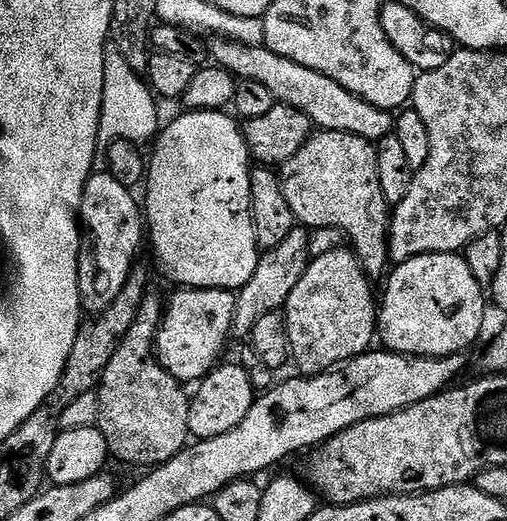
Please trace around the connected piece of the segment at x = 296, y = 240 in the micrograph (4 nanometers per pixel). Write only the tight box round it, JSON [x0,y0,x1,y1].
[233,226,313,337]

